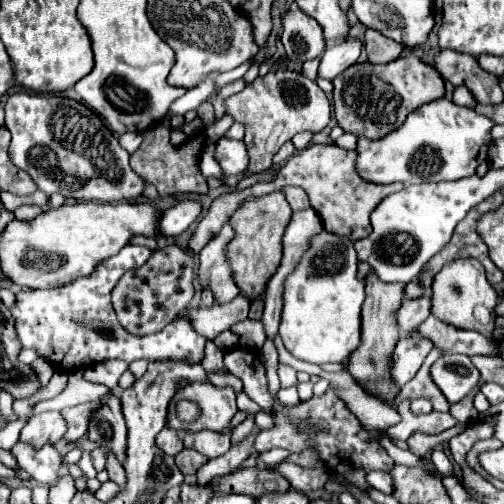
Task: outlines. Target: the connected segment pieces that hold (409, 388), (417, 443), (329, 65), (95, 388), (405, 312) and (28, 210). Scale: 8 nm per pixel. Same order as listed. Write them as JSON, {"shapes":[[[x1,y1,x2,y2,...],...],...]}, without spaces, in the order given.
{"shapes":[[[433,348,428,356,426,356,422,368,418,370,418,374,414,376,414,380,410,380,410,384,402,386,398,396,395,399,395,407,402,400,416,400,416,398,426,398,432,402,434,410,438,412,448,412,450,410,450,402,446,400,446,396,442,396,442,392,438,390,438,386,434,386,434,380,430,376,430,367,442,355,441,350]],[[457,424,456,426,445,430,444,432,437,435,428,434,414,434,414,436,410,436,407,440,410,451,418,456,418,458,426,458,436,446,442,444,444,442,449,442,451,438,460,434,465,429,465,425]],[[354,38,330,42,328,48,326,48,326,52,320,58,318,76,326,78,326,80,334,80,348,66,356,64,356,60,360,56,360,48,362,48,360,40,354,40]],[[72,372,68,378,68,386,62,394,58,394,52,400,40,402,34,408,34,414,44,412,46,408,64,408,64,406,74,406,74,404,82,404,82,402,92,402,92,400,102,400,108,394,108,388,102,384,94,384,94,382,84,382,82,380,82,372]],[[424,294,420,298,406,298,402,302,402,308,398,310,398,324,402,332,414,330,422,320,430,316,430,294]],[[24,205,20,206,16,209,16,218,18,220,32,220,32,218,36,218,38,214,42,212,42,208,37,205]]]}

